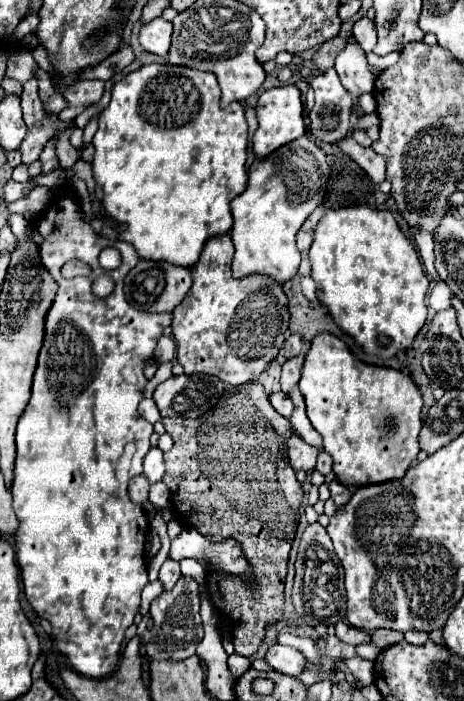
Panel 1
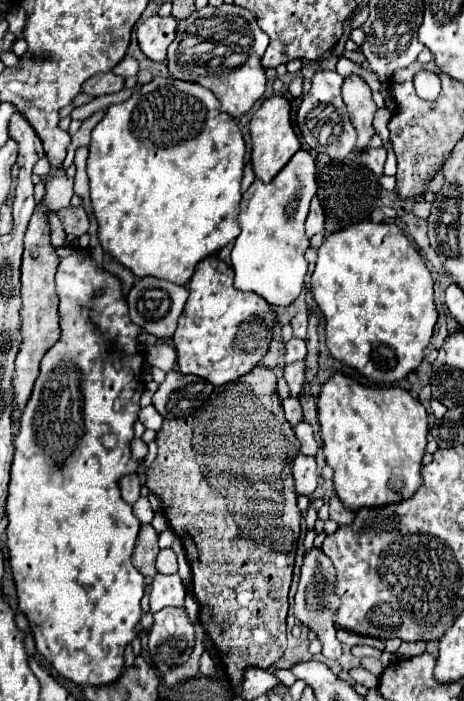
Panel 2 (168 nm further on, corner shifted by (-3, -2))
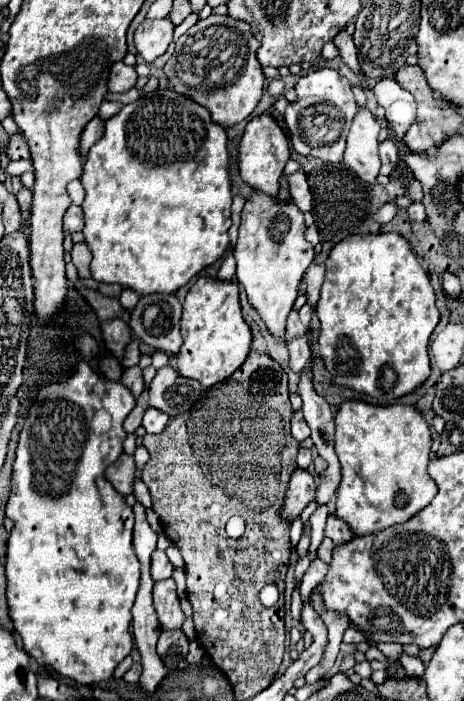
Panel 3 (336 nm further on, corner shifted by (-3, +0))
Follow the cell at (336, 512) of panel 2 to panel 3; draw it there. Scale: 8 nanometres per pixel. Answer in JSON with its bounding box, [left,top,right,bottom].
[324,515,354,545]

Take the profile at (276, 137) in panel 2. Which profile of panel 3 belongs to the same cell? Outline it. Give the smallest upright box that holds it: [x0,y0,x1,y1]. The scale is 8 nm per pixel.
[238,113,290,197]

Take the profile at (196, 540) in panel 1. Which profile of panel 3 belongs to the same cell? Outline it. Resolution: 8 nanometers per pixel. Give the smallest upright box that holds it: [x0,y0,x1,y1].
[152,551,174,581]

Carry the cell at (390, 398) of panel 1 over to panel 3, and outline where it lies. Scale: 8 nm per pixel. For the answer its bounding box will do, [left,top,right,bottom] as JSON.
[336,401,438,537]

